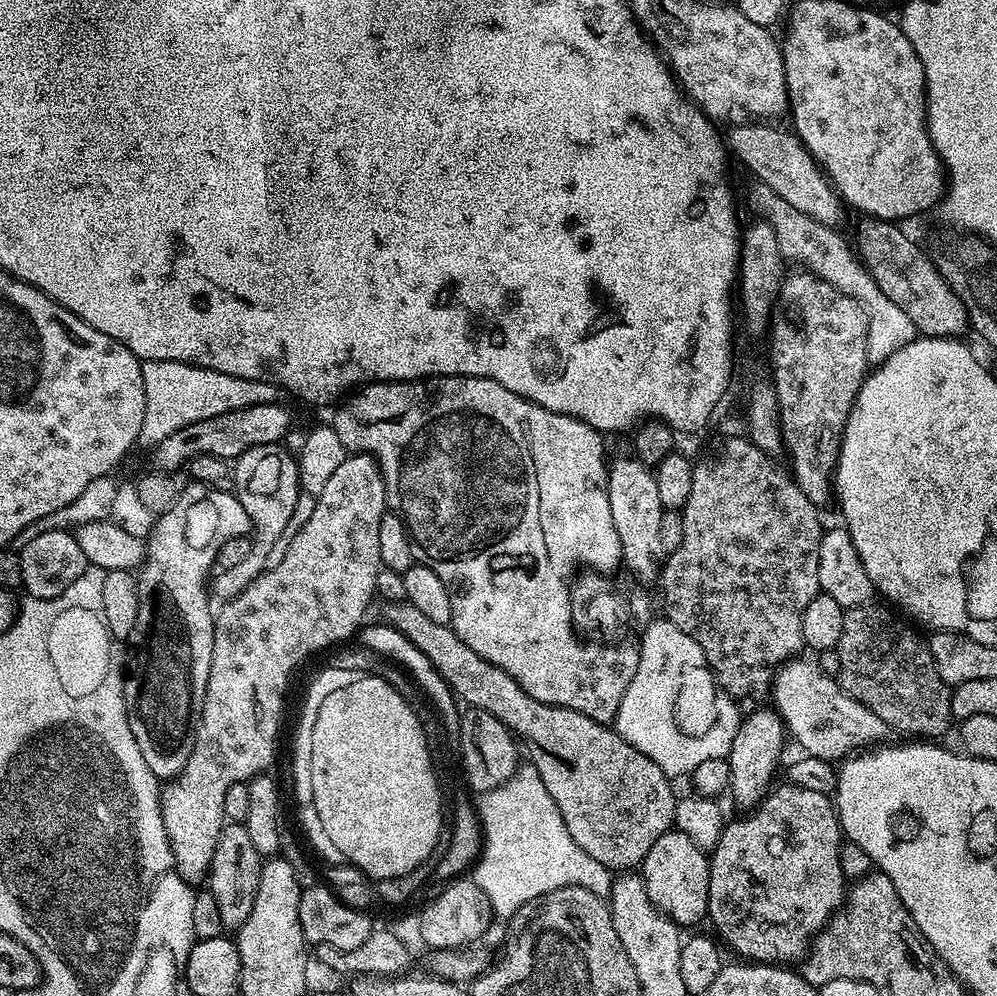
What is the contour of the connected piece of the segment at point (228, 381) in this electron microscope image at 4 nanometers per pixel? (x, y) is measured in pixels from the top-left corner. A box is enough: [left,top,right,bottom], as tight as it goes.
[139,360,281,449]

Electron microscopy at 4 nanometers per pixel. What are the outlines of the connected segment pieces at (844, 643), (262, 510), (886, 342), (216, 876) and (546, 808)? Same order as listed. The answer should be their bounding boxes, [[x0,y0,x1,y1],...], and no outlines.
[[835,602,954,738],[234,443,300,557],[748,182,918,365],[206,823,262,930],[471,762,613,917]]

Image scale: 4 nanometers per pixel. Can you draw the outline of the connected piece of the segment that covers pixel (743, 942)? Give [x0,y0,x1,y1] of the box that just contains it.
[707,782,846,966]

